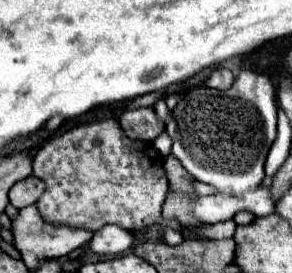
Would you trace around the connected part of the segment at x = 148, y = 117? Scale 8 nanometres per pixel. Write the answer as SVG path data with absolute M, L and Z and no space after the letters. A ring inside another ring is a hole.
M153 108L127 110L127 112L121 114L119 124L127 132L127 136L133 138L133 140L139 138L139 140L145 140L145 142L153 142L163 132L163 124L155 116Z

